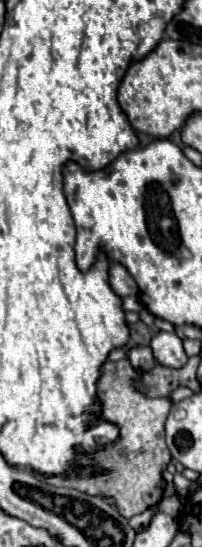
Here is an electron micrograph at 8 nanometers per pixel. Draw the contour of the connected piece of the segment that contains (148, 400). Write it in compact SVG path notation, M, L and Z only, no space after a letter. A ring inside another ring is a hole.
M128 359L106 361L102 367L102 375L98 383L102 415L104 419L120 427L120 441L114 445L108 445L104 451L96 453L94 457L80 455L80 463L88 467L94 461L96 467L102 467L108 473L92 477L90 469L86 469L82 475L72 475L66 479L46 477L46 481L56 487L72 487L72 489L80 489L82 493L88 493L94 497L114 499L116 511L124 515L126 519L158 505L164 493L164 485L166 485L162 471L166 471L166 467L172 463L172 455L164 441L164 423L170 413L172 401L170 397L144 395L142 391L136 389L136 381L140 381L140 371L132 369L132 365L128 365Z

